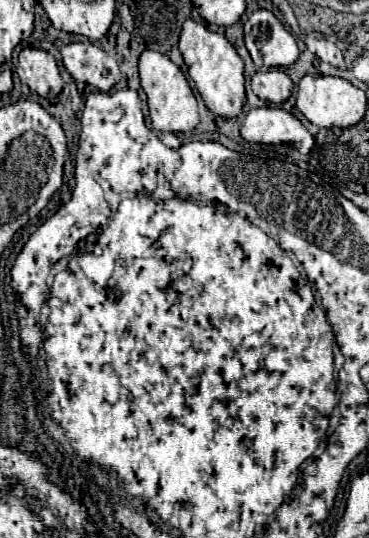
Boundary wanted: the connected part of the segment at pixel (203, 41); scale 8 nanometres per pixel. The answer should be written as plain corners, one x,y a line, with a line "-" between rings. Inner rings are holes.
189,18
187,22
183,22
181,28
179,50
205,106
213,114
223,118
239,116
245,102
245,76
243,76
243,60
235,52
233,44
223,34
211,32
203,24
197,24

